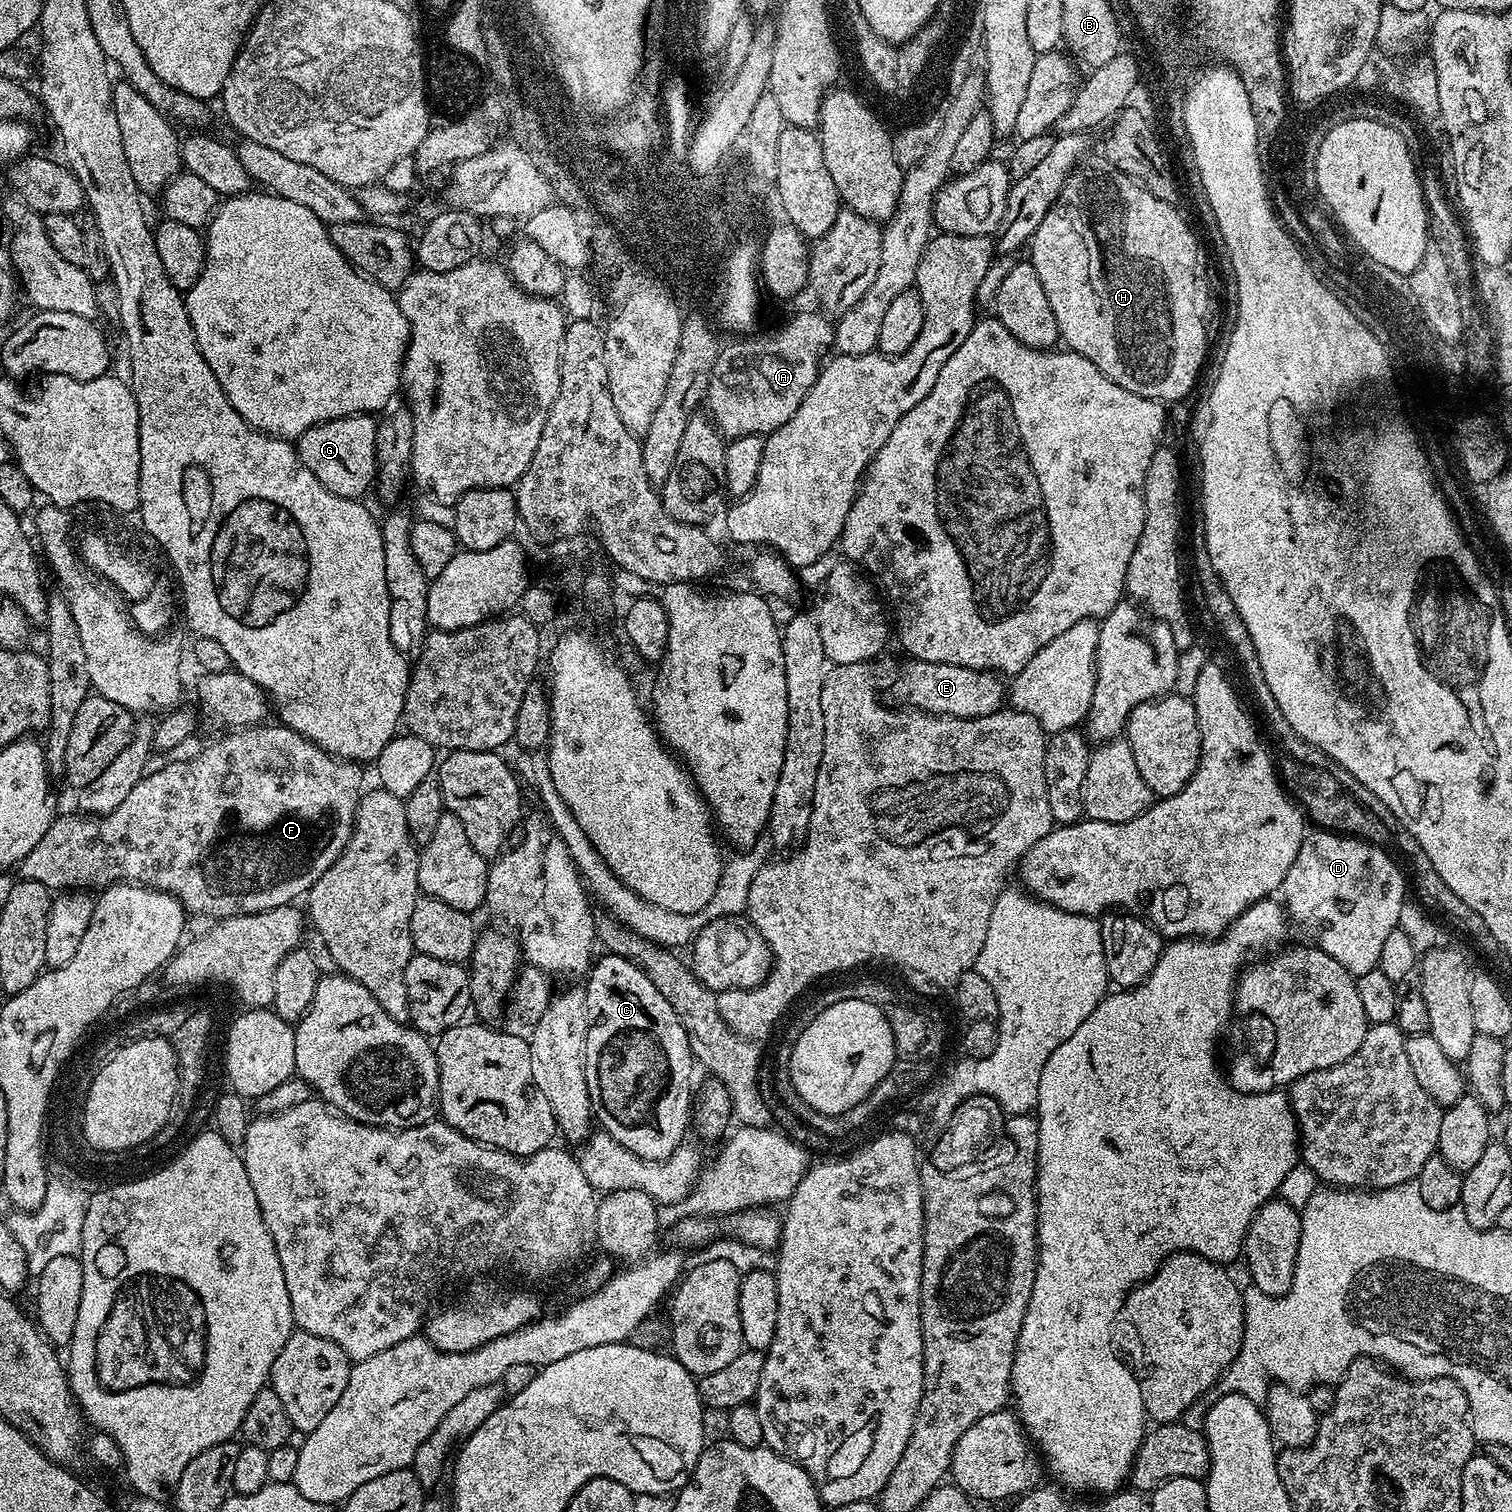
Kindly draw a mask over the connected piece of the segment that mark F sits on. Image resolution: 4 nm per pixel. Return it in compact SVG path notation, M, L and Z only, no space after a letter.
M279 722L268 723L229 731L227 733L229 736L224 736L213 744L205 743L201 753L192 761L175 760L173 764L160 766L157 772L149 771L140 779L138 786L134 786L134 790L126 794L123 802L114 806L110 814L99 819L88 814L57 815L50 830L42 834L42 842L38 842L38 846L34 846L34 850L30 850L30 854L26 854L26 858L20 860L19 879L42 882L42 886L53 890L93 890L92 888L103 890L117 882L138 884L141 888L156 888L160 892L172 893L184 905L185 913L208 914L217 918L258 914L292 904L299 896L301 899L311 890L314 882L318 882L318 878L322 878L322 874L326 874L326 870L334 866L346 842L350 842L352 829L356 827L356 811L364 788L362 787L364 776L360 773L359 763L330 755L324 748L319 748L313 740L308 740L302 734L284 727Z

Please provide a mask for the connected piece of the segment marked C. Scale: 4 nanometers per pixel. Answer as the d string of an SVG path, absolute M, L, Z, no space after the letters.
M604 954L601 957L601 960L599 957L591 965L590 971L586 976L588 984L585 983L583 985L584 1001L588 1011L584 1061L586 1062L586 1086L588 1087L590 1102L592 1103L592 1114L595 1123L603 1131L610 1133L615 1140L622 1142L622 1146L626 1146L626 1150L630 1150L635 1156L643 1160L662 1161L670 1158L670 1154L674 1154L674 1150L678 1150L685 1143L684 1131L687 1128L689 1131L690 1121L694 1116L694 1084L692 1088L692 1064L694 1065L694 1057L690 1050L688 1035L678 1018L678 1014L674 1014L674 1006L670 1006L670 1002L666 1002L666 998L662 998L662 994L658 994L658 986L654 986L654 982L650 982L650 978L639 966L630 963L621 956Z

